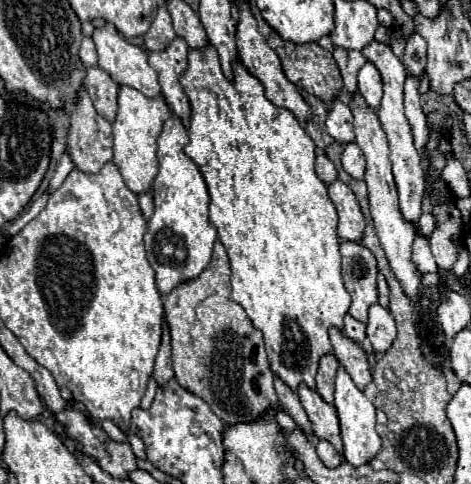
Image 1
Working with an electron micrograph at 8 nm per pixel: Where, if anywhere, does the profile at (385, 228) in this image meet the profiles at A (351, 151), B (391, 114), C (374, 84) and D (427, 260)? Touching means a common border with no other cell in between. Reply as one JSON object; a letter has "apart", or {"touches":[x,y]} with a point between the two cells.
{"A":{"touches":[363,156]},"B":{"touches":[392,172]},"C":{"touches":[365,101]},"D":{"touches":[412,260]}}

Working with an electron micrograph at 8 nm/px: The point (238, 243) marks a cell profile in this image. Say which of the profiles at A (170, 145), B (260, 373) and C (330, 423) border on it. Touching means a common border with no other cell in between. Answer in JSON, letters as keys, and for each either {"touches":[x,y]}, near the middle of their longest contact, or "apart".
{"A":{"touches":[204,181]},"B":{"touches":[243,307]},"C":{"touches":[305,384]}}

